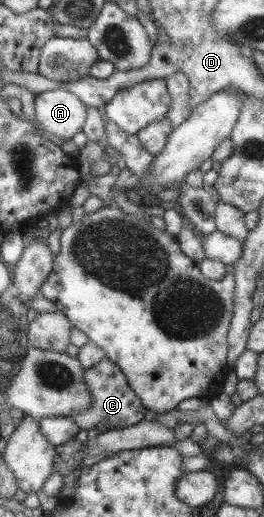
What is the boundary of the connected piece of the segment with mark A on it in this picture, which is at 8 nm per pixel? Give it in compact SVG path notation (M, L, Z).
M56 88L34 96L35 119L46 132L64 139L72 139L84 125L87 107L77 100L75 94L68 93L63 88Z

